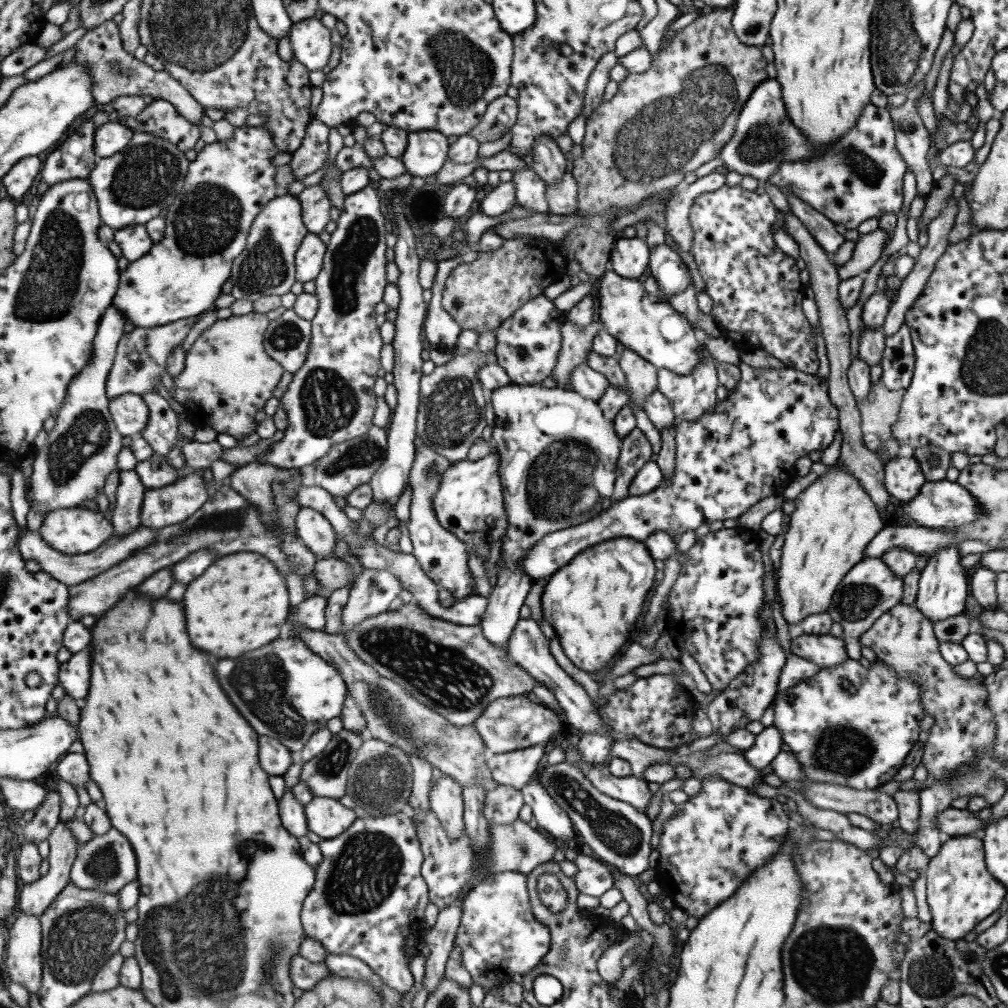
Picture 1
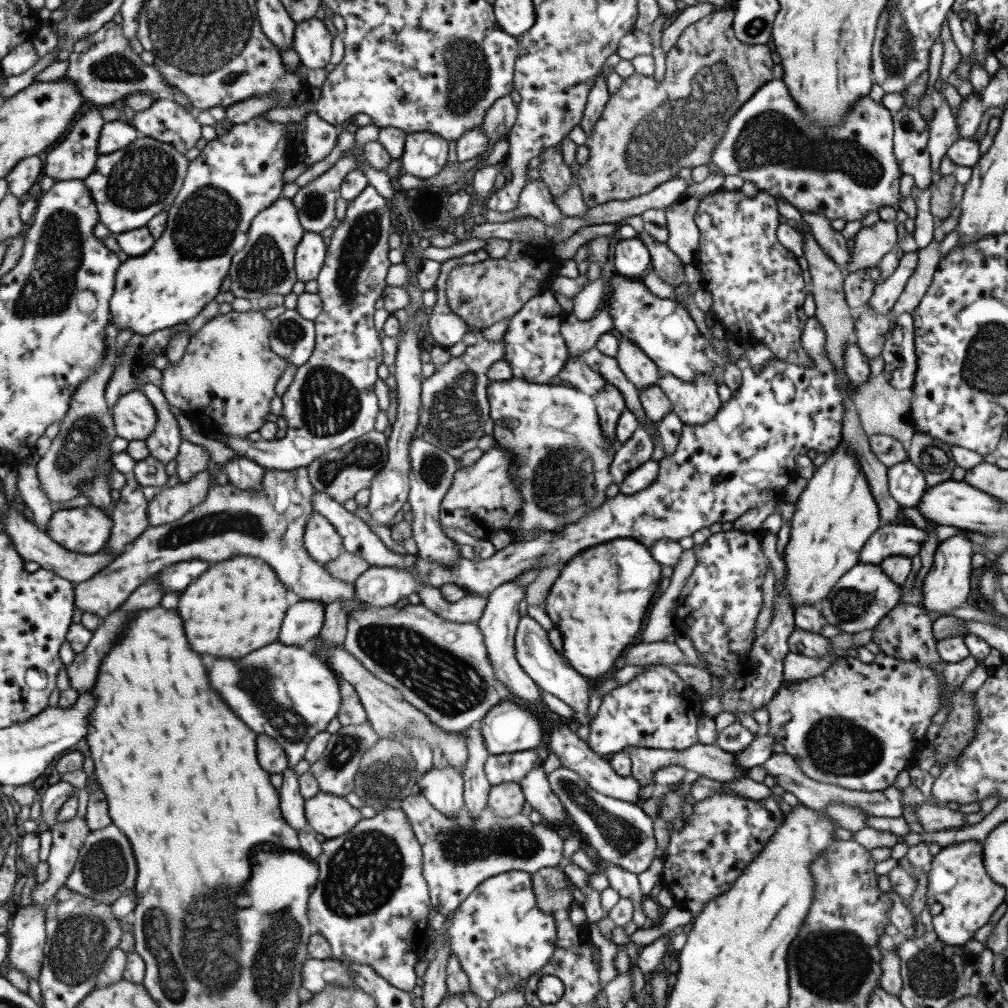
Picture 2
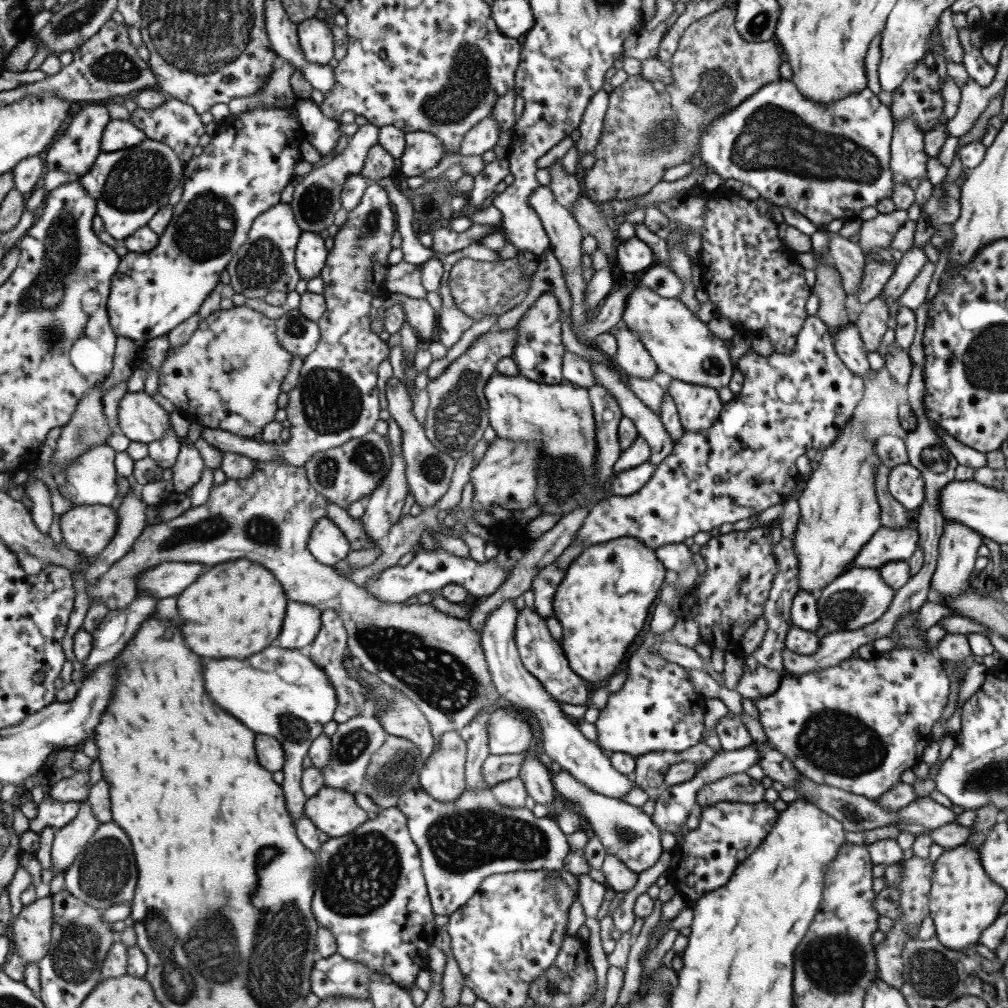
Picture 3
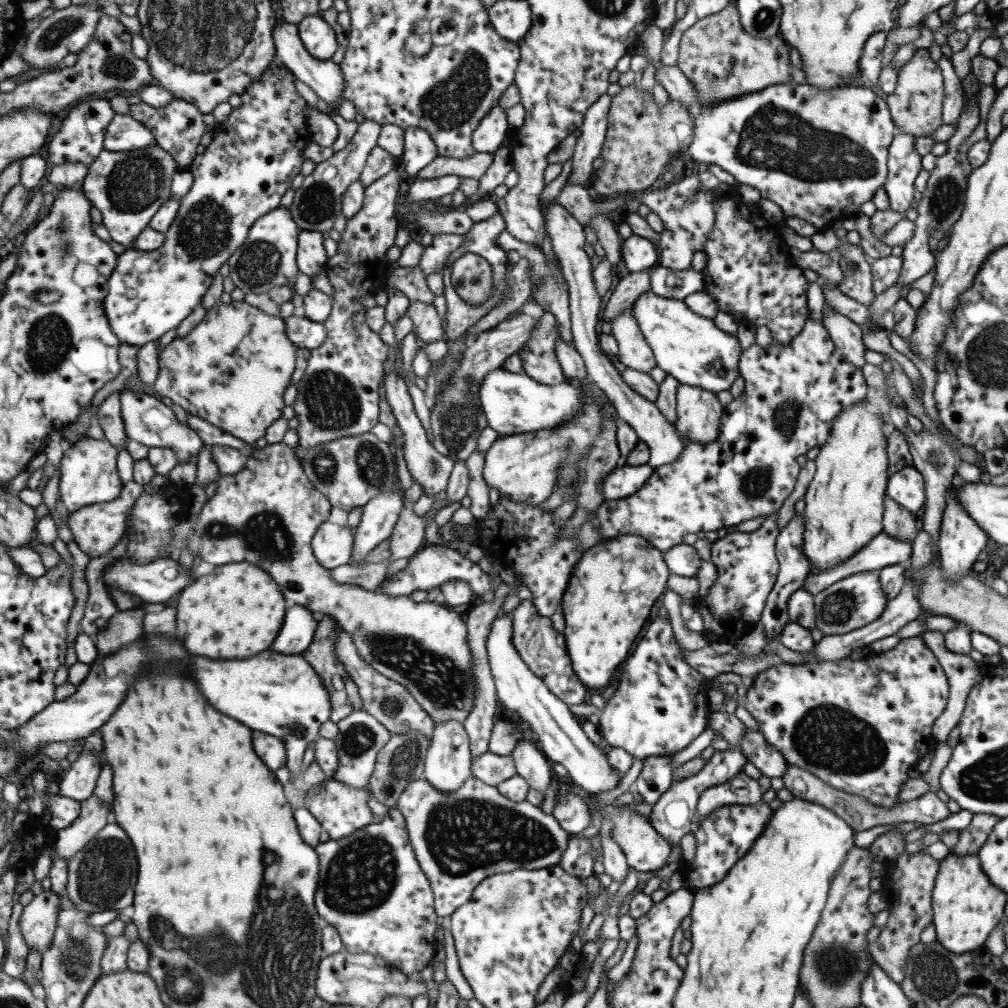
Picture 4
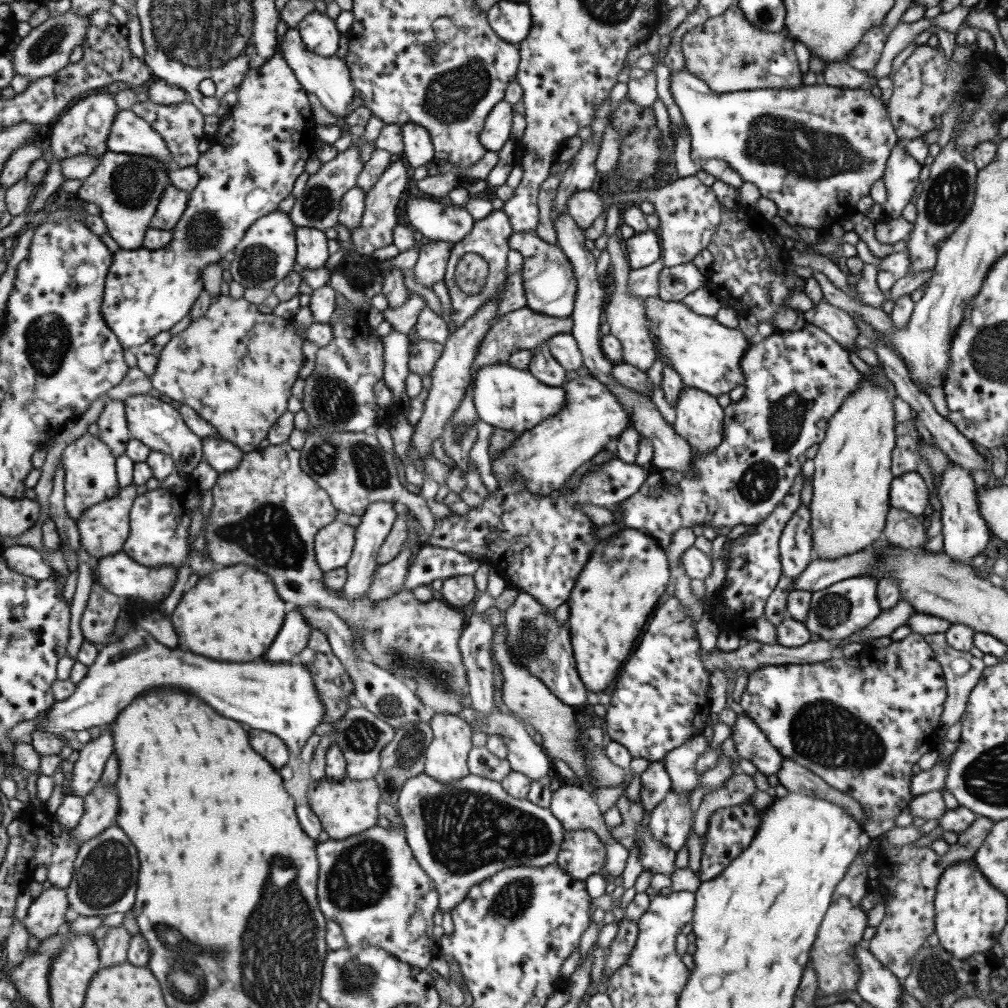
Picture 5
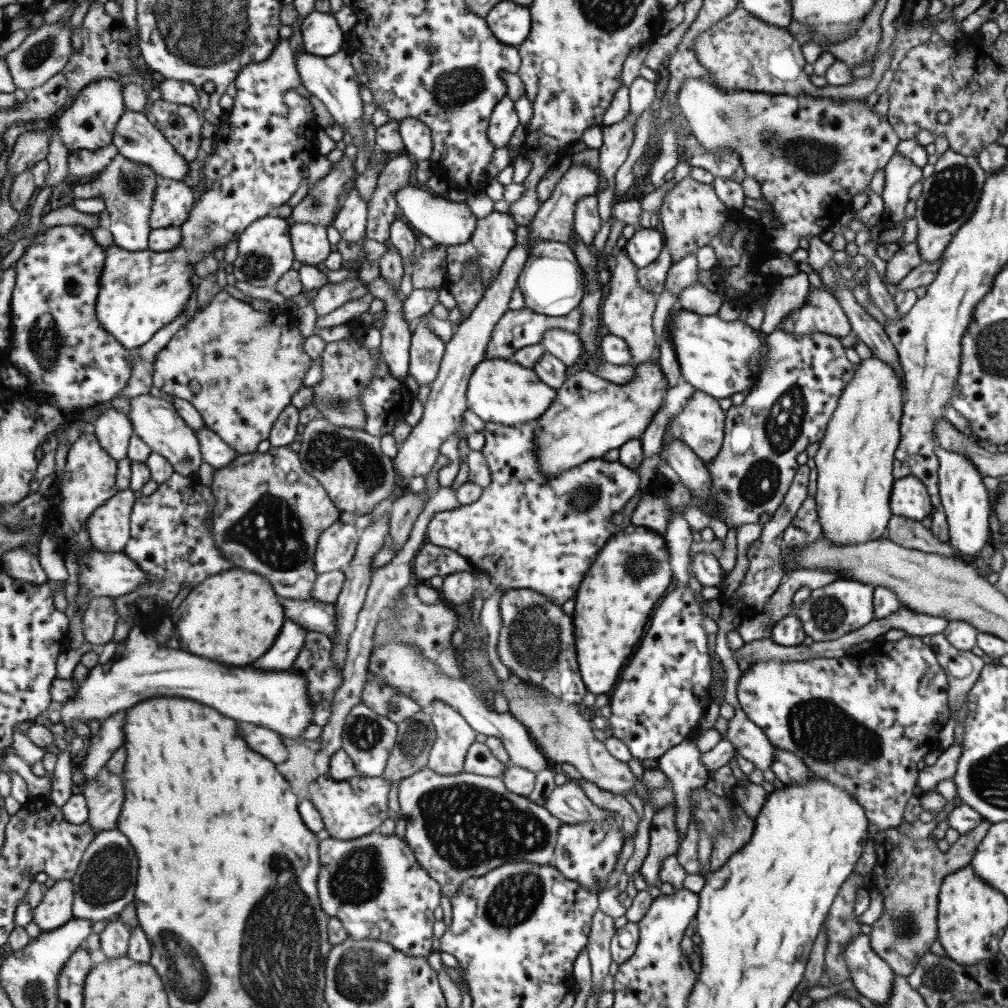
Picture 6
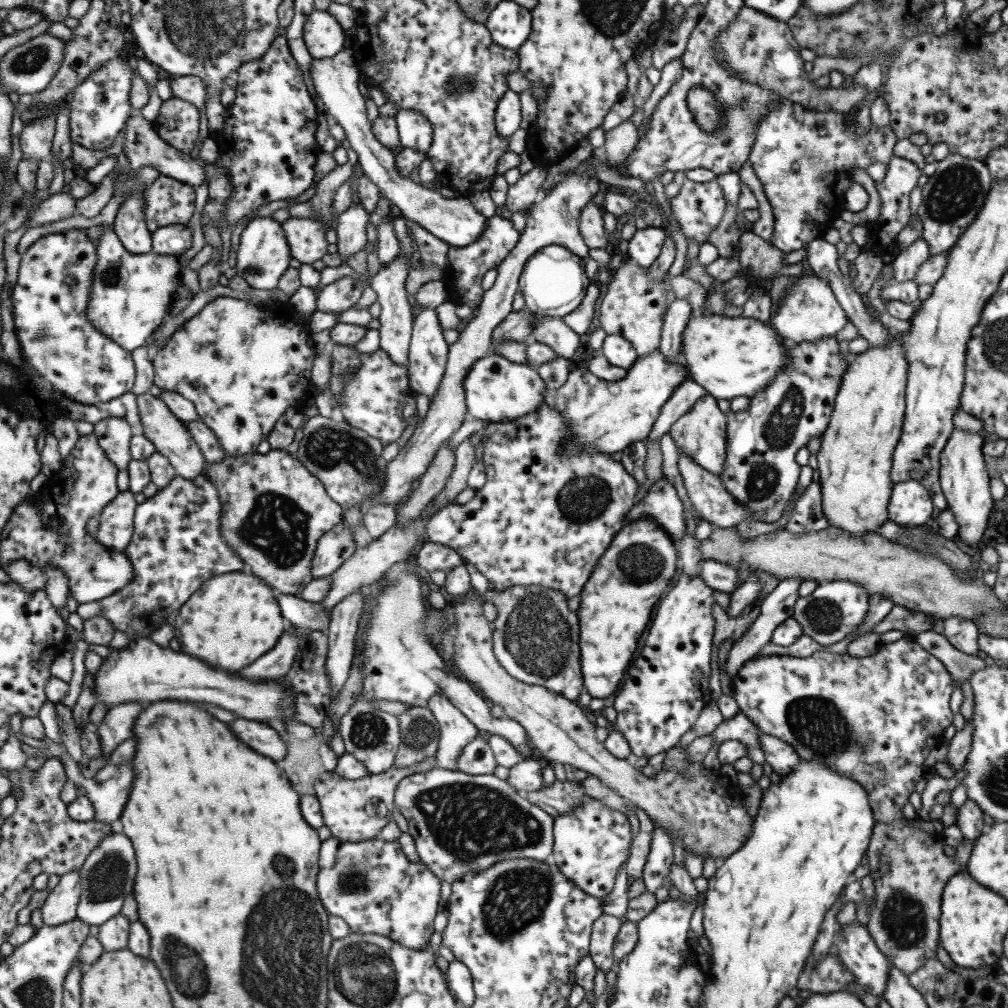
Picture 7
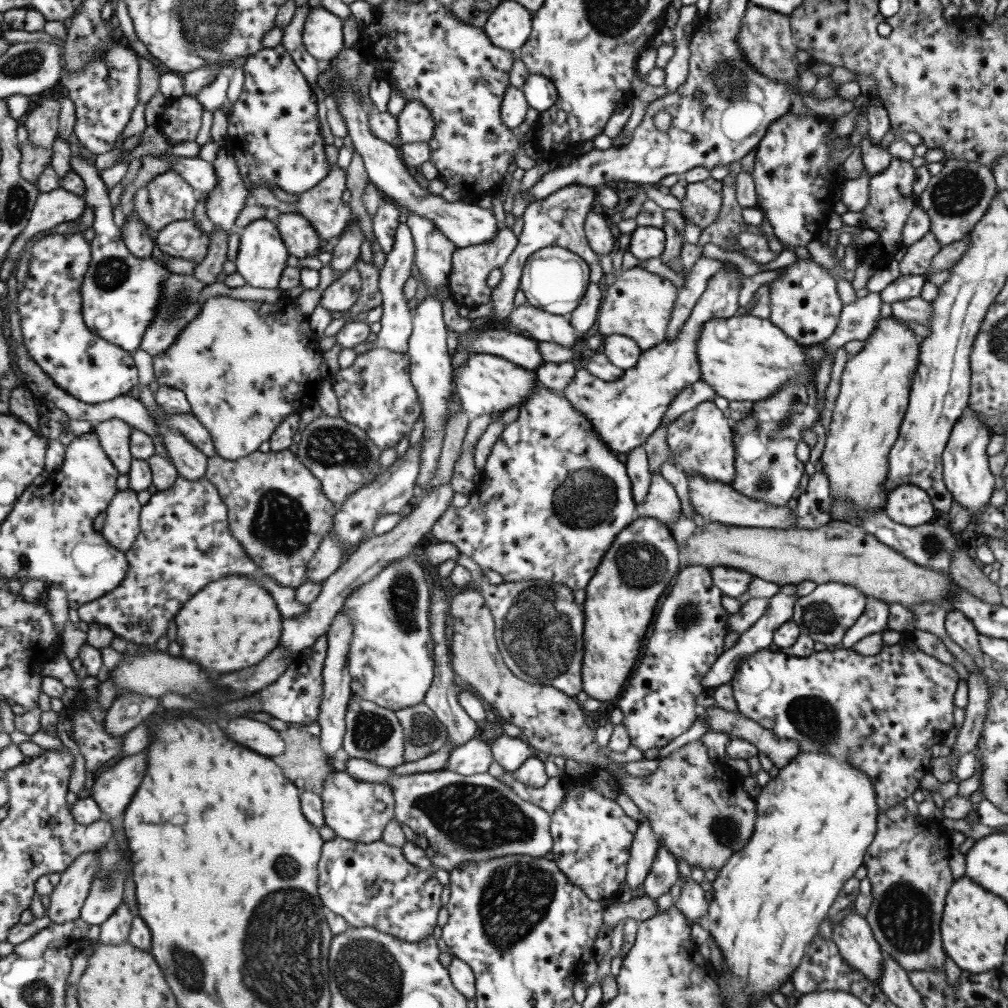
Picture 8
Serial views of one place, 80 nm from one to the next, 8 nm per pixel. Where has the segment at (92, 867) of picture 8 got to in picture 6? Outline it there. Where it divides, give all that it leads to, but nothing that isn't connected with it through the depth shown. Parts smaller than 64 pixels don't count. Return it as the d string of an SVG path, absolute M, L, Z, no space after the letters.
M72 880L56 881L33 910L34 922L41 932L57 930L74 920L74 900Z

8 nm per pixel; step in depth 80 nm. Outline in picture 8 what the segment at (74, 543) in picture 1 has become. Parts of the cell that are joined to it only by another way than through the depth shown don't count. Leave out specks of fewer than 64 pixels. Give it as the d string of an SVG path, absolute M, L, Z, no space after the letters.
M154 484L147 488L146 494L140 494L131 488L119 491L106 511L106 519L101 529L102 535L115 548L126 553L141 534L141 509L145 496L157 491Z

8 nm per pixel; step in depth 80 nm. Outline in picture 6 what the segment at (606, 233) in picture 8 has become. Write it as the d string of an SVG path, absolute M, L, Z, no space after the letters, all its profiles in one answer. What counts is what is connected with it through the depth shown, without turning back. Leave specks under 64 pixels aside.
M595 195L583 196L575 202L573 208L573 230L585 244L585 246L592 245L595 234L600 229L601 222L597 216L597 200Z

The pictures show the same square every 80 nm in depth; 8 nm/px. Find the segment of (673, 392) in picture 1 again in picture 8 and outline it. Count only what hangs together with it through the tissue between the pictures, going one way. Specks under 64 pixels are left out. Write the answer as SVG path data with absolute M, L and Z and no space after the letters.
M713 401L701 402L672 420L666 426L666 444L677 469L685 476L699 475L730 486L735 474L731 422L725 413L715 407Z

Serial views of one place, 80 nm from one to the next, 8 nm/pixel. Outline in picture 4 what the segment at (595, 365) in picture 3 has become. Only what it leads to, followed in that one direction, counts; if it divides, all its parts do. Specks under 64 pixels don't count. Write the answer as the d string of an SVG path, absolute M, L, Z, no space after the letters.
M557 203L547 206L544 217L544 230L551 239L554 258L558 260L562 277L566 282L567 293L569 293L570 333L574 349L584 362L585 382L594 384L603 392L615 409L618 420L626 422L639 438L639 442L643 442L648 447L647 464L650 467L654 469L659 465L673 462L683 448L683 438L666 417L657 410L653 402L645 400L620 377L620 370L615 361L603 354L598 345L595 324L600 320L601 297L595 293L591 262L583 251L584 226L581 226Z

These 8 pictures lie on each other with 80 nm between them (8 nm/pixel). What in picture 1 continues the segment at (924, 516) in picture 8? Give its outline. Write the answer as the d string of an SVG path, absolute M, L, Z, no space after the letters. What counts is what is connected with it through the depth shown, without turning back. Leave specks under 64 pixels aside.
M893 457L883 468L886 491L901 503L911 500L926 481L913 457Z

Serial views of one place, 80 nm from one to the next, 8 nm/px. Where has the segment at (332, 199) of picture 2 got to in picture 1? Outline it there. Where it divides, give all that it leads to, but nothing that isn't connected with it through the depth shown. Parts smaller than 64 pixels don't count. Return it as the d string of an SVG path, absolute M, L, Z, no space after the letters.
M318 185L308 187L297 196L301 200L303 208L304 222L308 226L308 231L314 234L321 234L327 228L327 224L331 222L331 197L325 191L325 187Z

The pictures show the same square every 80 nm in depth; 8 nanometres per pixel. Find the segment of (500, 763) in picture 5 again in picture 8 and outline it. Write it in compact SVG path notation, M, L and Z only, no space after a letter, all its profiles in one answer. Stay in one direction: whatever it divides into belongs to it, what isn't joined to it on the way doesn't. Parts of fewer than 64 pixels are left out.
M475 736L451 750L443 770L446 768L461 776L472 776L490 772L492 762L490 745Z

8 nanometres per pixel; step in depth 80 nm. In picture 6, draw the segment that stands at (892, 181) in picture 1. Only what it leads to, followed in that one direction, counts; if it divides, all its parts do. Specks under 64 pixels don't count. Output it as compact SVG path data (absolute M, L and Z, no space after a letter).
M686 78L677 89L676 94L678 106L682 112L685 120L687 120L687 129L692 132L696 138L699 146L706 148L706 150L718 150L718 148L730 148L736 152L739 157L739 162L743 166L743 173L747 176L753 177L761 187L761 195L763 199L769 202L771 206L772 215L777 218L781 224L779 229L772 230L766 236L766 245L768 248L775 249L778 252L792 253L799 246L799 239L804 238L807 241L812 236L819 236L826 230L829 230L835 223L840 222L843 214L849 215L851 211L851 199L859 193L865 193L869 185L869 180L873 177L873 173L879 169L883 169L887 165L887 161L891 159L893 153L896 151L897 143L900 141L891 125L887 122L886 117L878 115L873 106L866 106L865 100L853 99L850 101L834 101L833 99L826 99L825 97L814 97L811 95L797 95L789 96L785 93L759 92L759 91L734 91L725 92L717 90L712 84L705 82L698 78Z

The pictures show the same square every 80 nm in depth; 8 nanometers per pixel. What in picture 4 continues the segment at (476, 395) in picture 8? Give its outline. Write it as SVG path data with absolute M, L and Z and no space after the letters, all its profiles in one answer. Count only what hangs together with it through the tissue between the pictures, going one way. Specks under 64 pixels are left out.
M504 368L488 372L483 377L479 390L487 426L499 436L519 435L542 428L558 428L566 424L584 402L580 392L570 381L554 385L539 384L523 372L509 372Z

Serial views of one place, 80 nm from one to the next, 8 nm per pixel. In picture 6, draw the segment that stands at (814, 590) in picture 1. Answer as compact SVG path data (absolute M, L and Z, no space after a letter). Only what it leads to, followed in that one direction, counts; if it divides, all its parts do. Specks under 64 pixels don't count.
M875 356L860 359L859 365L854 365L851 380L839 395L823 439L819 442L813 457L816 472L815 512L821 527L820 536L832 544L859 544L875 540L885 530L892 515L888 502L894 481L892 456L901 436L898 428L904 387L900 380L888 364Z

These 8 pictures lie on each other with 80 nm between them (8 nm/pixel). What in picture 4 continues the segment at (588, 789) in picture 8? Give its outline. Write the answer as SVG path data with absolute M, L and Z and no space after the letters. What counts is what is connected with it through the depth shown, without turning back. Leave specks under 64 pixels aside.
M569 835L559 866L567 874L579 879L586 879L591 874L594 874L591 869L593 868L593 857L591 857L589 838Z

